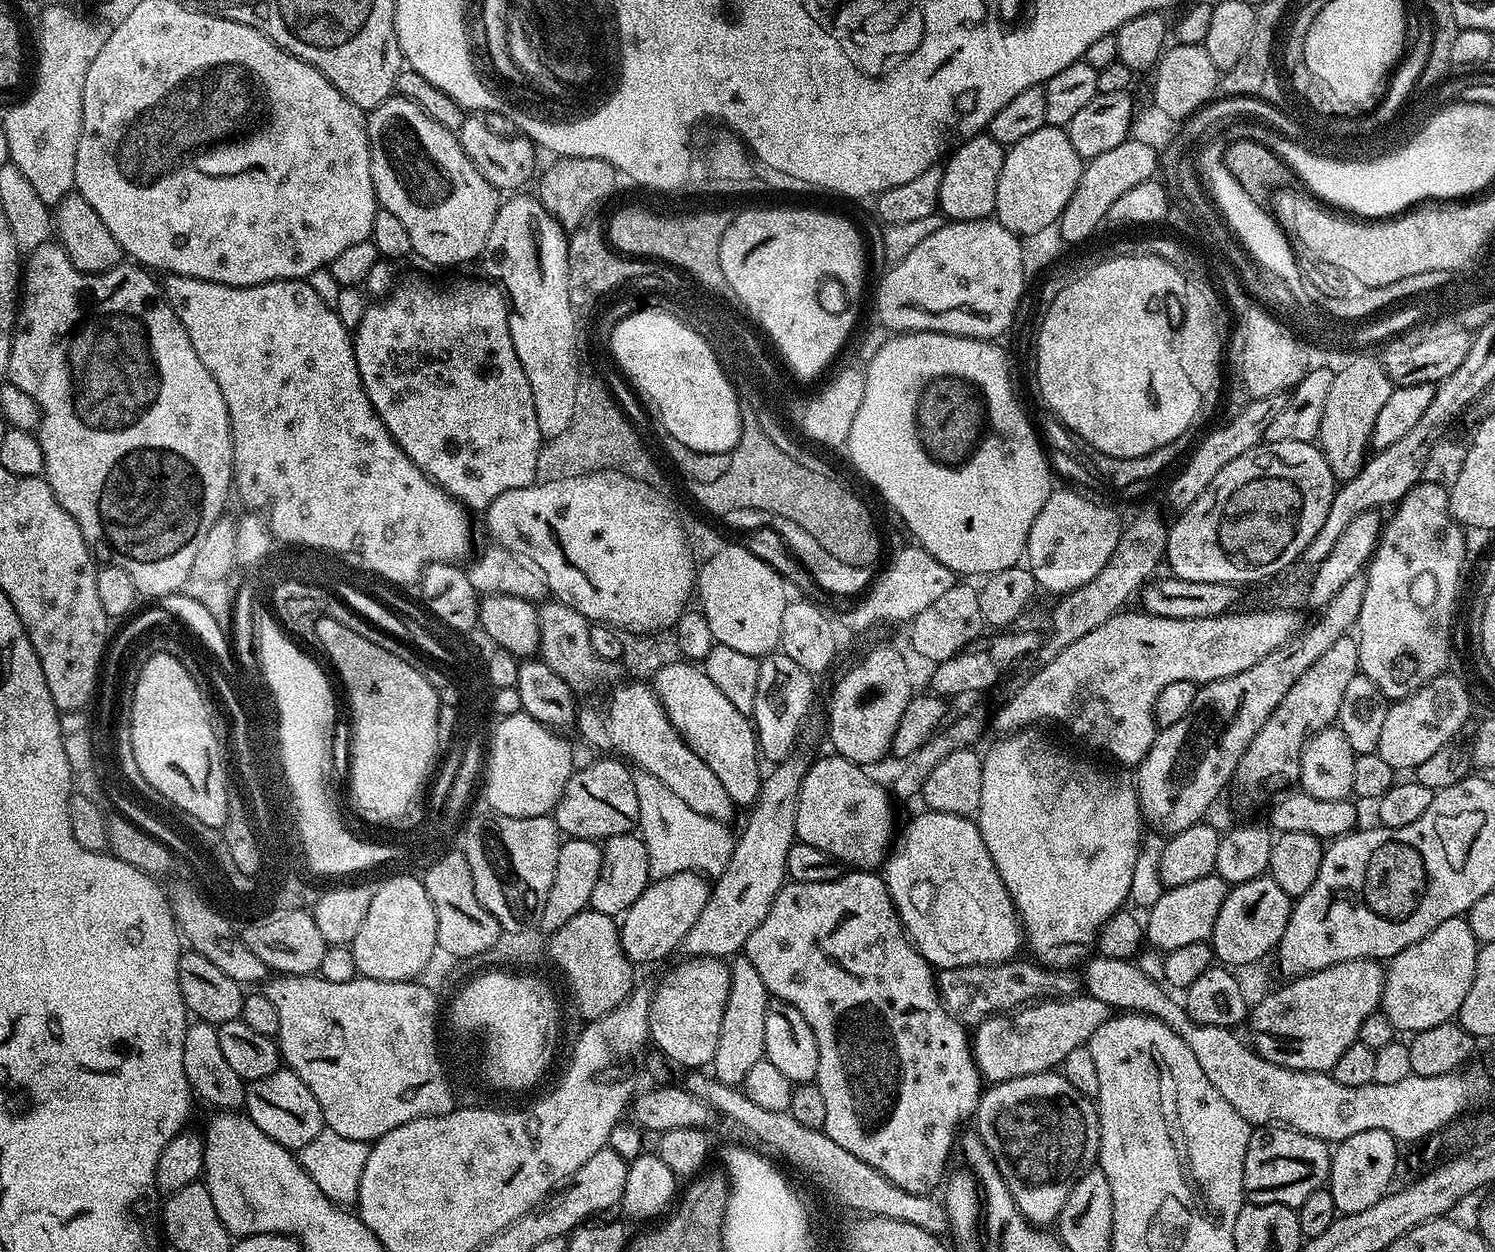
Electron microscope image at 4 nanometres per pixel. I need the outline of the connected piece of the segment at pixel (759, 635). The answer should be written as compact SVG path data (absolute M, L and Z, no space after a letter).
M725 543L718 554L700 568L695 595L700 596L699 611L709 624L713 641L742 650L757 658L777 651L782 630L782 614L790 603L784 580L768 565L765 557L756 555L751 547Z

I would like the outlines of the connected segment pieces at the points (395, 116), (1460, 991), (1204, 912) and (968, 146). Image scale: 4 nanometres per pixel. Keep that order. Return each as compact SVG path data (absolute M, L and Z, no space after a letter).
M393 94L379 104L376 108L371 109L368 116L368 145L370 146L370 174L374 178L374 190L376 191L376 203L381 208L390 210L392 214L402 222L402 226L406 226L406 234L410 234L410 242L412 243L412 252L420 255L428 264L464 264L467 260L472 260L481 255L486 246L486 238L490 234L490 226L494 226L494 218L496 217L496 209L498 207L498 189L484 177L483 172L476 167L470 157L466 154L466 150L460 144L459 135L455 131L452 132L444 125L443 119L437 118L431 112L425 110L415 100L407 95Z
M1464 916L1446 918L1426 938L1406 946L1397 956L1387 961L1384 973L1384 993L1380 999L1380 1008L1390 1018L1397 1033L1415 1034L1422 1030L1430 1030L1430 1026L1442 1026L1455 1021L1460 1015L1460 1007L1470 990L1470 982L1474 982L1474 962L1478 942L1474 938L1474 930L1470 930Z
M1217 874L1194 878L1194 882L1186 882L1186 886L1161 891L1161 896L1148 912L1148 920L1146 916L1147 943L1167 954L1178 950L1178 946L1211 941L1214 922L1218 922L1218 910L1222 910L1222 902L1229 891L1230 885Z
M972 134L965 140L968 141L942 164L938 208L948 215L945 217L949 221L982 220L991 217L996 210L998 174L1002 174L1005 145L999 144L993 136L987 134Z

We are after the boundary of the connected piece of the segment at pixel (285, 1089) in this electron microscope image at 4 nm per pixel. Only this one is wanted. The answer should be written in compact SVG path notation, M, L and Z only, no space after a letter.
M287 1066L279 1067L269 1077L249 1083L244 1089L244 1108L248 1119L262 1130L262 1134L274 1138L274 1142L289 1150L306 1147L326 1128L318 1098L310 1094L310 1086Z

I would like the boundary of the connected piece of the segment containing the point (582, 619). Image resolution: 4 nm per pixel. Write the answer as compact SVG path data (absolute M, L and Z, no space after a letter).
M552 598L541 603L540 614L540 646L539 659L550 666L564 681L573 686L581 684L584 688L596 688L607 680L615 681L617 665L610 660L603 660L594 650L590 642L590 630L593 625L587 616L581 614L571 604L565 604Z

